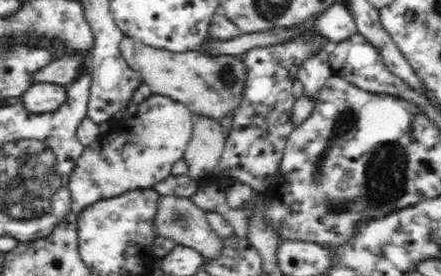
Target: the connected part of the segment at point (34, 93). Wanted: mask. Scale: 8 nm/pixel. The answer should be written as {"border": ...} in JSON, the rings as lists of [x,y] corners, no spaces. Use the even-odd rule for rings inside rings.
{"border":[[[41,82],[29,86],[19,100],[30,113],[43,114],[56,111],[66,98],[65,88],[59,83]]]}

